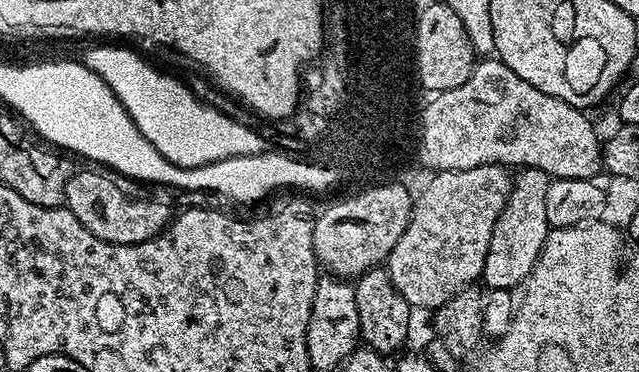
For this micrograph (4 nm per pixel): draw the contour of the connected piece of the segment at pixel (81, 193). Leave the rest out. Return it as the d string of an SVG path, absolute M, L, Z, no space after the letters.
M76 170L68 179L64 204L74 214L74 218L78 218L78 222L90 230L90 234L115 244L137 244L157 236L173 219L174 212L168 209L166 201L135 200L111 180L111 175L108 176L100 172Z

